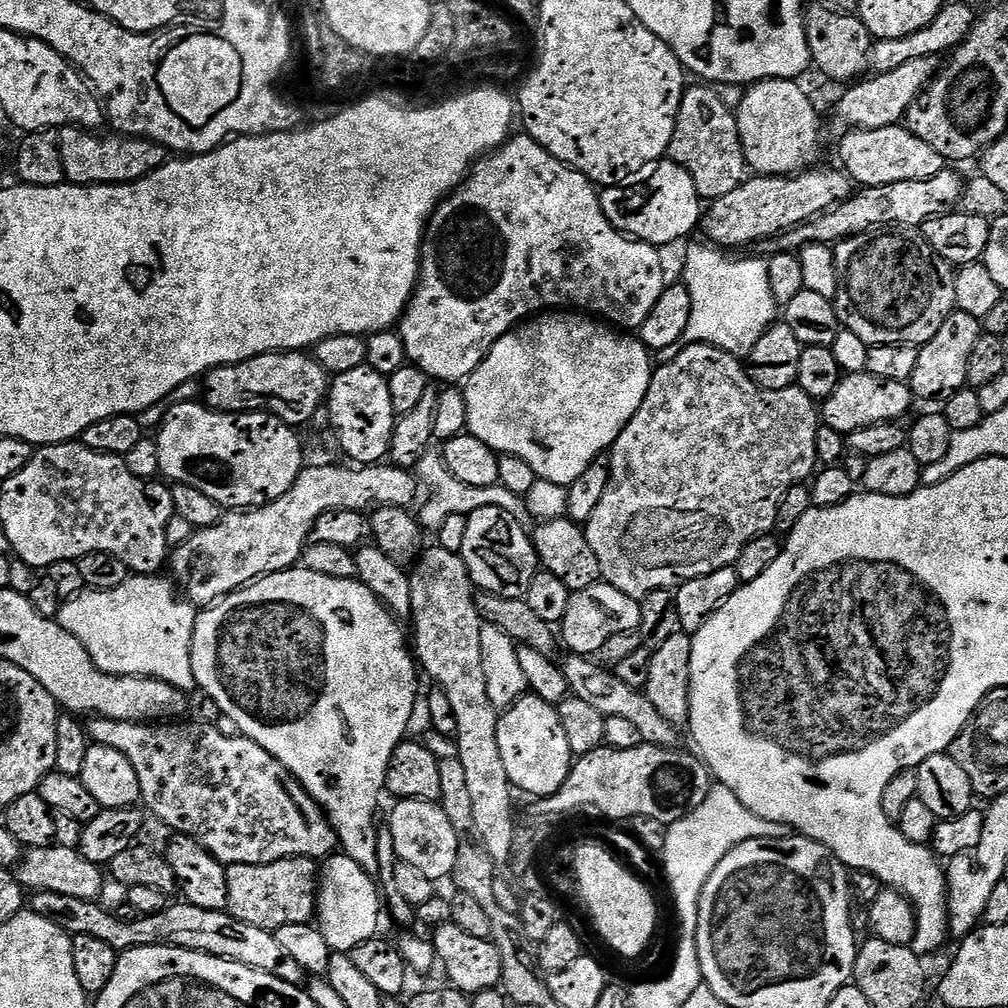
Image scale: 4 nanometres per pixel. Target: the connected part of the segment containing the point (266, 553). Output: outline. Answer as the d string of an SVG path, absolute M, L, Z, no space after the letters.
M309 463L282 498L259 508L225 511L214 526L195 529L182 546L170 552L170 576L179 591L197 606L211 606L261 576L284 572L303 557L314 522L330 510L345 508L367 513L383 505L413 507L418 480L411 471L395 466L347 467Z

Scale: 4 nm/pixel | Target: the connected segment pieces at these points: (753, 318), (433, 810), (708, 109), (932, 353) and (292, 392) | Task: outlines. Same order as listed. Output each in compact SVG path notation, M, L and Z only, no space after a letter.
M699 242L684 256L682 282L690 290L690 326L683 343L709 344L737 358L746 358L777 319L778 305L770 294L767 263L756 260L724 260L725 253Z
M401 800L393 805L392 817L386 820L386 826L394 838L397 861L410 862L410 866L422 870L422 874L434 882L440 882L443 876L444 879L451 877L461 839L454 826L450 826L450 818L446 818L439 803L430 800Z
M712 86L685 87L682 106L674 126L674 137L668 147L669 159L685 169L694 179L703 201L717 200L742 184L748 167L738 134L735 111L722 102L719 91Z
M954 311L946 322L942 322L942 330L930 338L930 342L919 345L918 363L914 366L914 374L910 381L913 397L920 400L943 401L953 396L958 390L965 388L968 382L967 368L970 366L970 353L982 334L982 321L962 311Z
M267 352L246 362L213 368L202 380L202 400L215 412L268 412L293 426L307 425L314 410L328 399L330 374L311 355L299 352Z

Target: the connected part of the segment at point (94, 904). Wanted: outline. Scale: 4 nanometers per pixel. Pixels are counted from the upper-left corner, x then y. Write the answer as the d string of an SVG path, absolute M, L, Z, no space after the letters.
M32 892L30 896L31 911L42 918L58 925L69 936L89 936L106 942L118 954L131 948L146 946L162 946L163 948L181 948L191 952L205 952L218 958L233 960L239 964L250 966L254 970L262 970L274 978L293 986L300 986L306 980L302 966L292 957L281 944L275 932L267 932L258 926L250 926L250 922L242 922L234 918L226 910L202 910L187 902L169 903L168 907L158 910L158 914L141 916L134 922L122 922L115 911L103 908L103 903L82 898L70 898L67 894L53 892Z

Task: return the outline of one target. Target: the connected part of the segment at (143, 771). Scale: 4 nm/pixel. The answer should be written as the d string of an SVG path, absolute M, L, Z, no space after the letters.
M97 716L89 719L89 721L87 721L86 727L88 729L88 739L92 744L110 746L110 750L118 750L118 754L126 754L126 758L130 758L130 766L134 766L134 774L138 774L140 800L143 807L151 815L162 818L162 822L166 822L166 826L170 826L173 833L189 836L197 840L221 864L225 866L230 864L269 864L270 862L278 862L282 858L290 858L291 856L301 856L302 858L323 862L337 851L336 831L332 829L332 824L328 820L324 809L314 802L314 798L310 798L308 791L288 773L286 766L282 766L282 762L275 760L270 753L262 750L262 746L258 746L258 742L249 740L247 736L227 736L219 732L215 723L212 722L209 722L209 724L122 722L121 720L106 718L105 716Z

